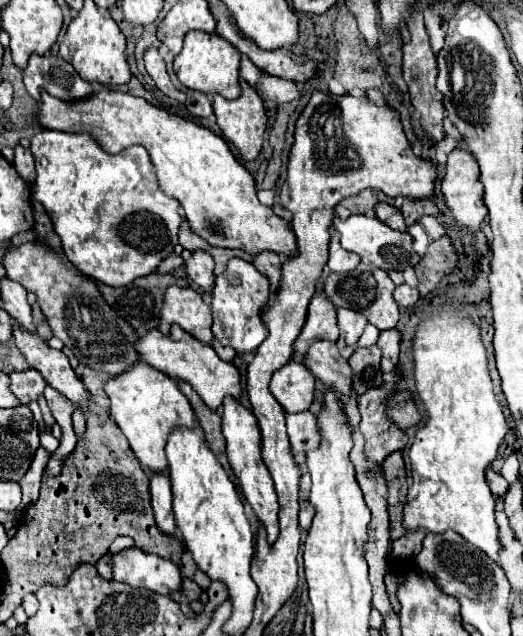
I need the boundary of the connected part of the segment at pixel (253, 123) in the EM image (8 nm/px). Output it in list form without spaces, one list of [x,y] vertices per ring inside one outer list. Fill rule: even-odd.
[[[241,81],[241,97],[235,99],[235,101],[229,101],[221,95],[215,95],[215,101],[213,101],[213,111],[215,111],[215,117],[217,117],[217,125],[223,133],[223,137],[227,141],[231,141],[241,157],[245,161],[251,161],[255,159],[259,153],[261,153],[261,147],[263,147],[263,131],[265,131],[265,125],[267,125],[267,115],[265,115],[265,107],[263,107],[263,101],[259,97],[259,93],[247,85],[245,81]]]

